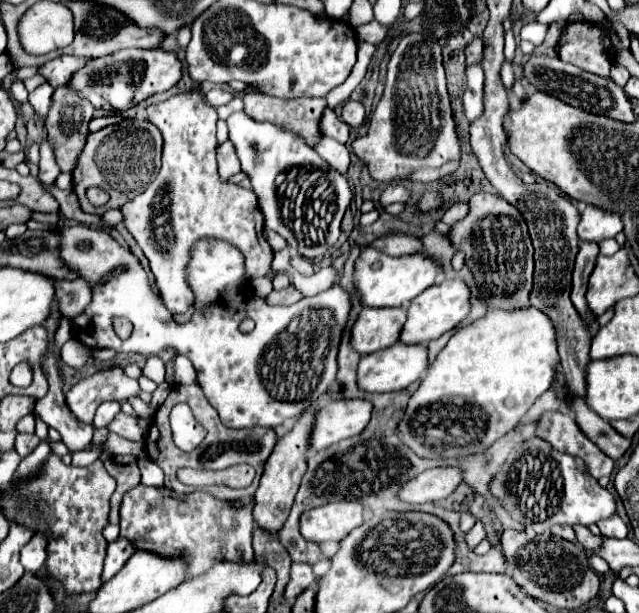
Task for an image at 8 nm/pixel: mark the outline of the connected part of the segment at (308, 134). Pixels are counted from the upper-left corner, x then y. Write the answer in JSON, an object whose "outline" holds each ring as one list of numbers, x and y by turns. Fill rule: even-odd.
{"outline":[[248,91,244,97,244,113,258,123,268,121,284,131,300,135,310,147,316,147,322,139,320,119,326,109,326,99,296,99,282,101,276,97]]}

